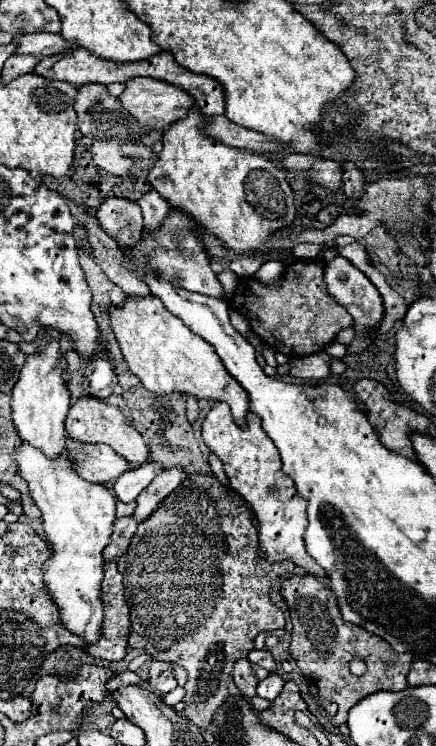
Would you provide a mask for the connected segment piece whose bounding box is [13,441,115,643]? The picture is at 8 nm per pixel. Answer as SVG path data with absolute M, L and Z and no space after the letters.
M21 441L19 447L13 449L15 463L19 467L19 475L27 481L29 493L35 501L35 505L41 509L41 521L43 531L47 537L47 543L53 549L53 557L43 565L43 579L47 583L47 589L53 597L53 601L59 605L61 623L75 635L83 637L87 643L95 643L99 639L99 629L103 621L103 603L101 603L101 581L103 581L103 549L109 543L109 535L113 533L113 521L115 521L115 497L109 493L105 485L89 483L75 473L75 461L71 461L71 449L63 449L59 457L47 457L41 453L41 449L35 449L31 443Z

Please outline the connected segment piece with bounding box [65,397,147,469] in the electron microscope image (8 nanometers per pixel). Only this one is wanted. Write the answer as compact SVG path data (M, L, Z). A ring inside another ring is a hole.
M79 397L79 401L73 401L69 415L67 415L67 421L65 421L65 429L67 429L67 435L75 441L105 443L105 445L113 447L121 457L127 459L131 469L139 467L147 459L147 443L139 435L139 431L127 423L125 415L121 413L119 407L109 405L105 401L99 401L97 397Z

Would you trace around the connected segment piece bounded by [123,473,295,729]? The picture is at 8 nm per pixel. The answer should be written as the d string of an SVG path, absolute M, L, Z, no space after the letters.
M213 473L211 475L187 475L187 479L175 489L175 493L169 493L167 501L163 501L163 505L159 505L159 509L155 509L155 513L151 513L151 517L147 517L147 521L139 523L137 533L133 535L131 545L129 545L127 553L125 553L125 571L123 571L123 591L125 591L127 603L129 603L129 611L131 611L131 629L135 633L139 633L141 637L145 637L145 641L147 641L145 651L153 659L173 661L173 663L181 665L189 673L189 679L187 679L187 685L185 685L187 693L183 697L187 707L185 707L183 713L193 725L197 725L201 729L209 727L211 725L211 717L215 715L219 705L223 705L223 701L227 701L227 697L243 697L243 693L233 683L233 665L235 665L237 659L247 657L247 653L253 649L253 639L257 637L257 633L275 631L275 629L285 627L285 615L271 601L269 593L279 581L289 577L293 569L295 569L295 565L291 561L273 565L273 563L267 563L267 561L259 559L259 555L257 555L257 527L253 525L251 507L247 505L247 501L237 491L221 485L219 479Z

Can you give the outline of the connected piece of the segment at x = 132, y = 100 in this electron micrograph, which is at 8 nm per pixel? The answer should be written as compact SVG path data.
M139 77L139 79L131 79L125 83L127 89L123 91L121 105L137 117L137 121L143 125L143 131L153 131L153 129L161 129L165 131L171 123L185 119L187 113L191 111L191 107L195 105L195 101L191 101L189 93L183 93L183 89L175 89L175 85L167 85L167 81L155 81L153 77Z

